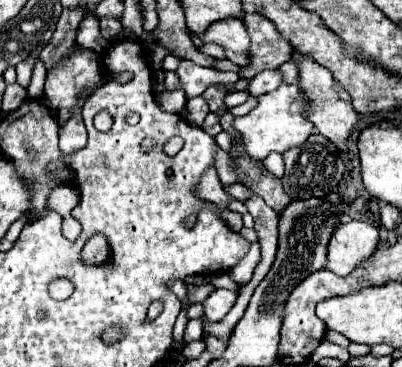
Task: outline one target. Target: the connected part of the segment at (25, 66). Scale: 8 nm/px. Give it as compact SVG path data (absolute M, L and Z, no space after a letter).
M28 58L28 60L22 60L22 62L16 66L18 84L20 84L22 88L28 88L30 78L32 78L32 70L34 70L34 64L36 64L36 58Z

